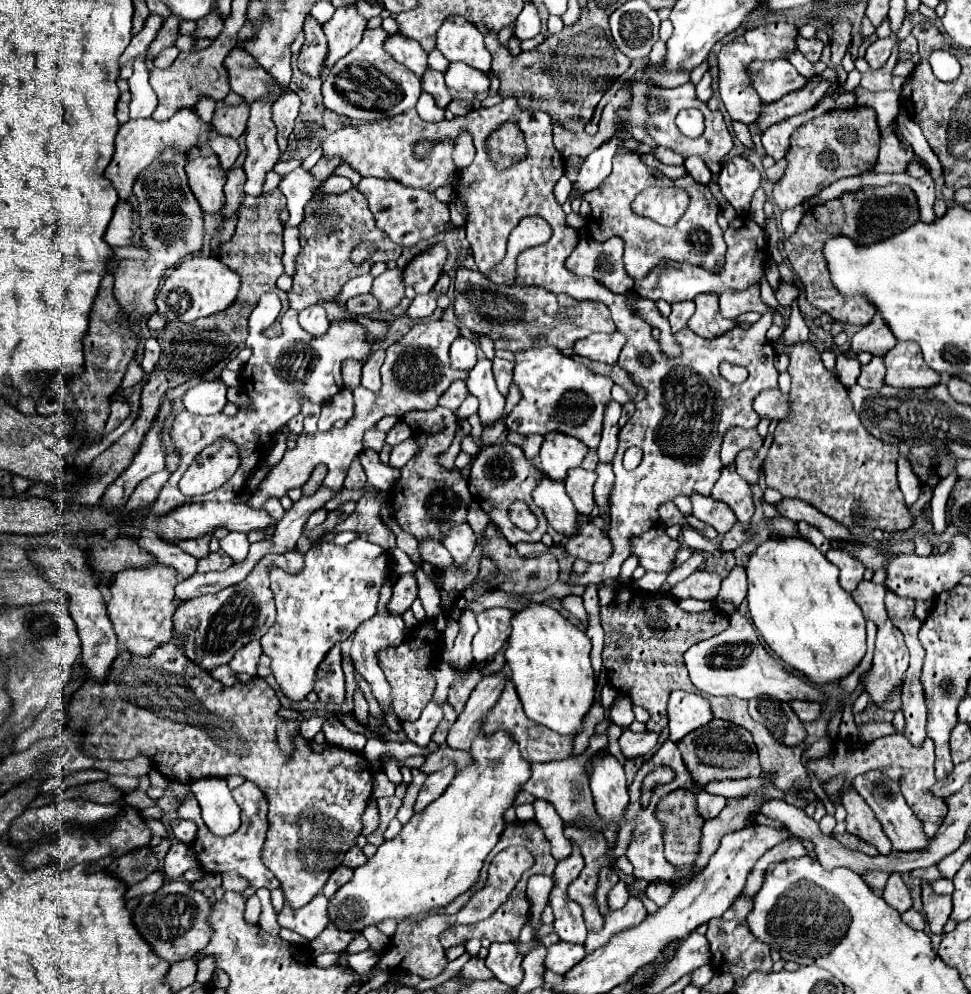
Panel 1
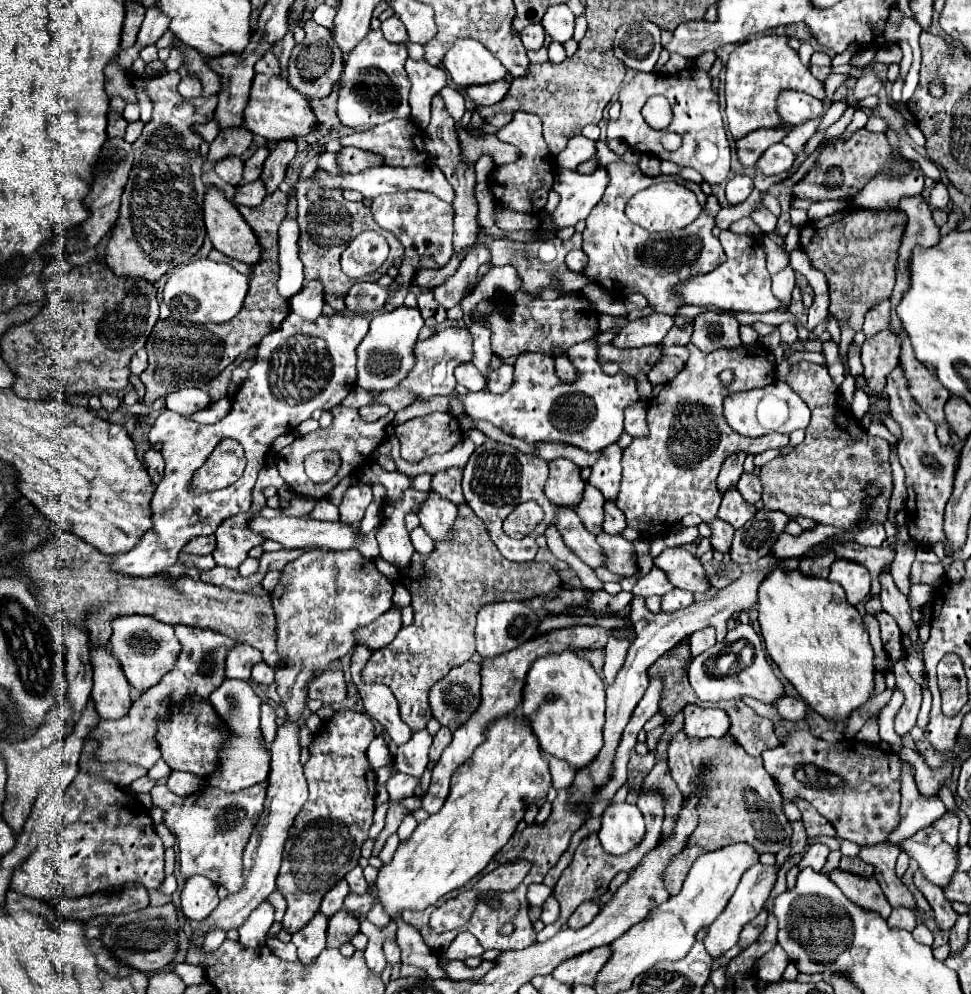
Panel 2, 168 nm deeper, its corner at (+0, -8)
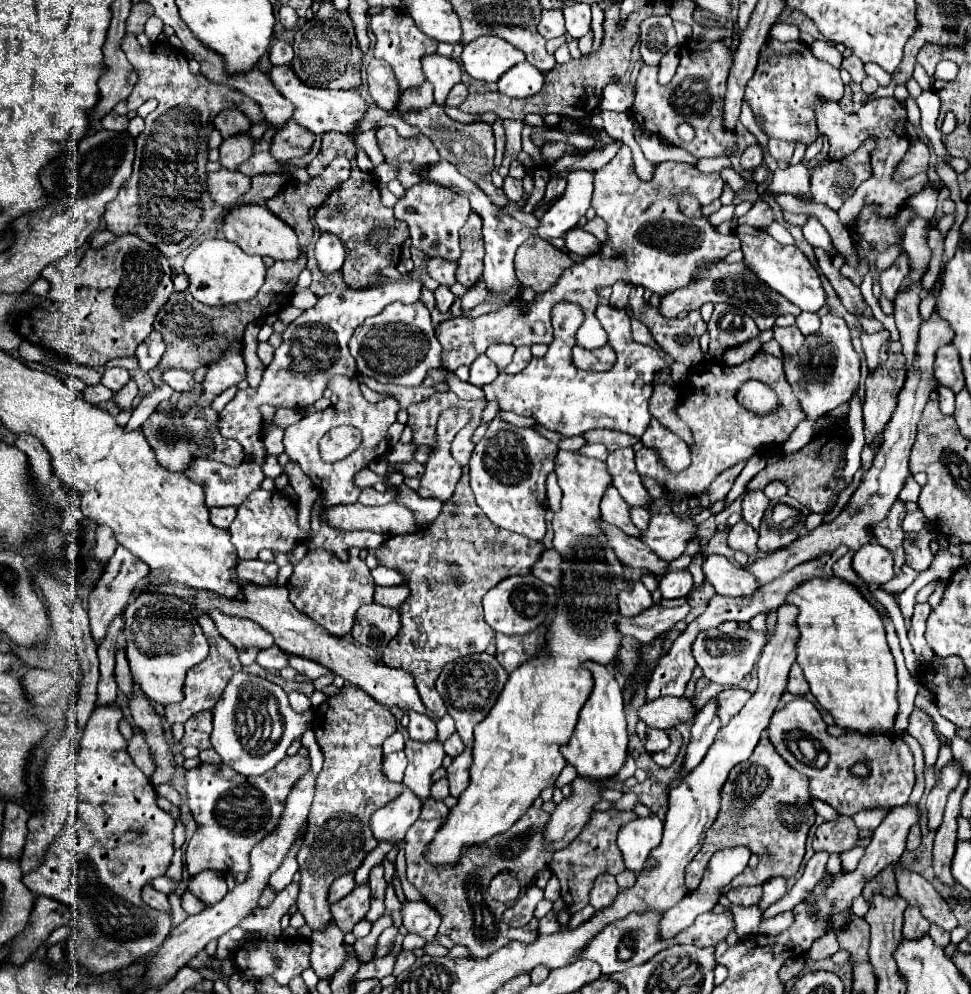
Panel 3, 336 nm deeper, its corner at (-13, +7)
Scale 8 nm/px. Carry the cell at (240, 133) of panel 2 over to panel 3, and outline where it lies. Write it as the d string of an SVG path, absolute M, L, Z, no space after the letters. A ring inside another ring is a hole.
M247 134L225 138L219 148L219 164L225 170L237 170L253 154L253 140Z

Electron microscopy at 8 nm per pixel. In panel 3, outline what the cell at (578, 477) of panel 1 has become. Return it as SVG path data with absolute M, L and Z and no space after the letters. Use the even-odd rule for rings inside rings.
M613 486L605 492L605 496L601 500L601 516L605 522L621 528L629 536L635 536L635 538L641 536L641 530L637 530L629 518L629 504L625 504L625 500L621 500L617 488L613 488Z

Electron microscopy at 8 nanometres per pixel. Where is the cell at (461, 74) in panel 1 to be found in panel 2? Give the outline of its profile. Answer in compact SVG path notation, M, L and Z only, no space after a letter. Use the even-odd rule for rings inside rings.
M496 81L496 83L488 83L488 87L480 87L480 85L464 87L464 91L476 105L494 105L506 95L508 87L510 87L510 83Z

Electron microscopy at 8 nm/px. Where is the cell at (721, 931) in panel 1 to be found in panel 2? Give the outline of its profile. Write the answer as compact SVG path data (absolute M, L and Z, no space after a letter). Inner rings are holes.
M762 909L762 911L756 915L756 919L748 921L748 923L744 925L744 929L740 931L738 943L736 943L740 949L746 949L748 945L752 945L752 943L756 943L756 941L760 939L760 935L762 935L762 931L764 931L764 927L766 927L766 917L768 917L768 911Z

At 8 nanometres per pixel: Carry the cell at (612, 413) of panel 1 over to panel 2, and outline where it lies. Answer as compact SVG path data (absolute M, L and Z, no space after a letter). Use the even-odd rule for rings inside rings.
M618 443L608 445L604 451L600 451L600 459L592 465L592 475L588 479L588 483L600 489L608 501L614 501L618 495L618 487L622 479L620 457L622 457L622 449L618 447Z

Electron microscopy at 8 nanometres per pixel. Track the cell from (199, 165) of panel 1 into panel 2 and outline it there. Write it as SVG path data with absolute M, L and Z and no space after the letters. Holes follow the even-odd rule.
M216 185L206 187L206 195L204 195L204 225L208 231L208 237L212 241L212 245L222 251L228 257L234 257L242 263L256 263L260 259L260 247L256 243L256 235L252 233L250 225L244 221L244 217L238 213L238 209L224 197L224 191Z

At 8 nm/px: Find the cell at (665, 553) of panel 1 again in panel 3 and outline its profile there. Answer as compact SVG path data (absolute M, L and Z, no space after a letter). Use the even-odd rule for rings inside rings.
M709 556L703 562L703 572L715 592L721 596L753 596L753 592L759 588L755 576L749 576L749 572L731 564L723 556Z

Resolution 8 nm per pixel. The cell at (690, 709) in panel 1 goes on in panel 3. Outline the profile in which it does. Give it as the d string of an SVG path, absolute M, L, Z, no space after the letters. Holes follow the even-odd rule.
M727 688L719 694L719 710L717 716L721 718L723 726L729 724L729 720L745 706L745 702L751 698L751 692L743 688Z

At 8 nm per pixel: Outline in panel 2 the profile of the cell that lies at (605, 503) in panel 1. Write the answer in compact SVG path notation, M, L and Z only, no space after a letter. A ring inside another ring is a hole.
M606 501L604 505L604 523L602 523L602 529L610 535L618 535L626 529L626 519L624 519L624 513L616 507L614 501Z

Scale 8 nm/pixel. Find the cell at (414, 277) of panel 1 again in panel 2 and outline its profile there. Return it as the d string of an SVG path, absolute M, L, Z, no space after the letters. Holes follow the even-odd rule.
M422 293L422 295L418 295L418 309L422 311L422 317L424 317L424 319L432 317L432 315L436 313L436 309L438 309L438 303L436 303L434 295L432 295L432 293Z

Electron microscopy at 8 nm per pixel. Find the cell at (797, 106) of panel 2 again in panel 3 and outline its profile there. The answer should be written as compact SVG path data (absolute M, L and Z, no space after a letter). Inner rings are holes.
M873 98L859 108L859 114L845 114L837 102L831 100L817 100L815 106L817 114L817 128L829 140L829 160L841 160L853 154L867 138L875 138L875 150L871 152L871 178L865 180L865 192L855 192L839 210L839 220L843 226L853 226L861 208L867 204L875 204L877 216L893 216L897 214L905 202L921 192L923 184L927 182L927 174L917 174L907 180L893 180L893 174L909 150L909 134L907 134L907 112L895 98Z

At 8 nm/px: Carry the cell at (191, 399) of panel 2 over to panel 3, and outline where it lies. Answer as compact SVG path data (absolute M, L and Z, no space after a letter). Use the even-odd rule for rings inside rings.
M165 370L161 380L177 392L189 392L189 386L193 386L193 376L185 370Z

